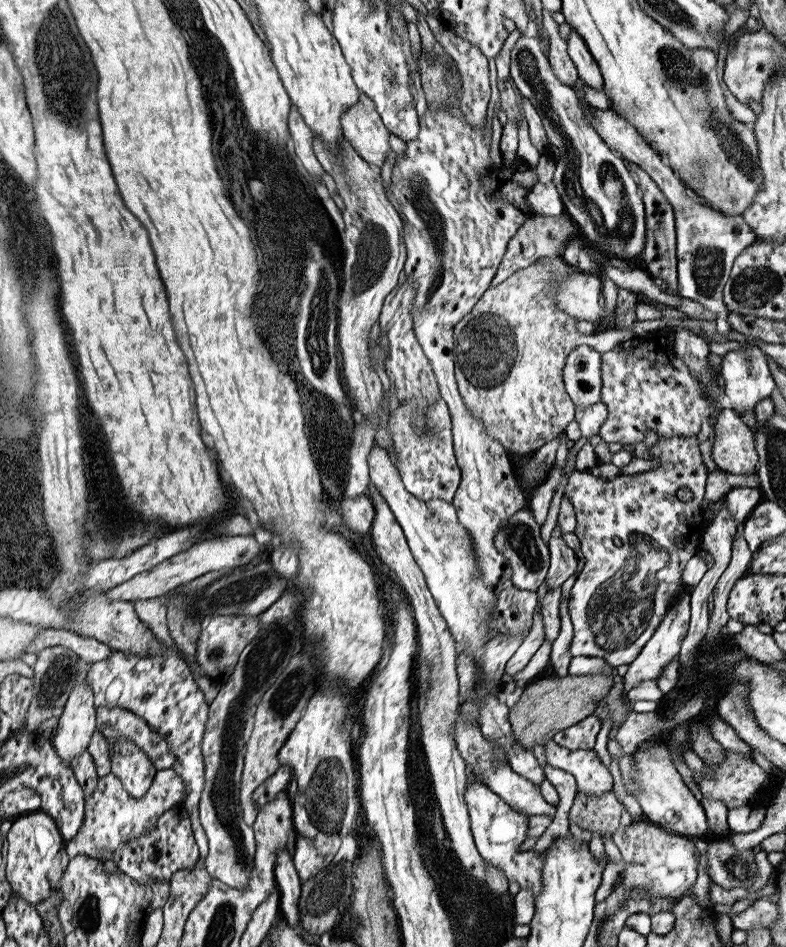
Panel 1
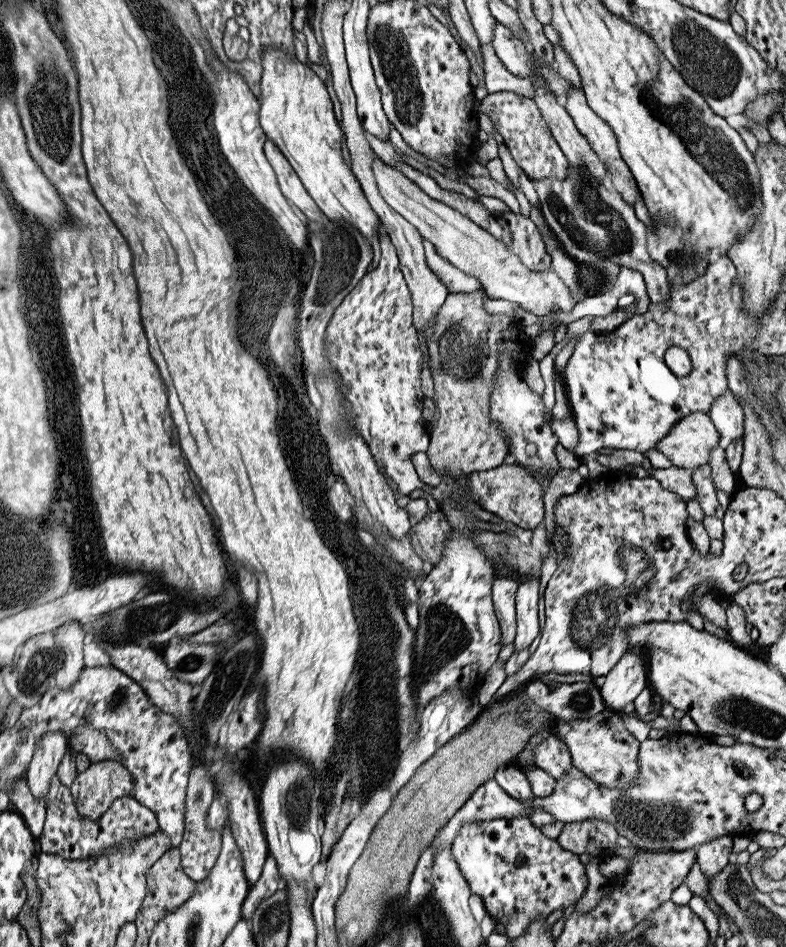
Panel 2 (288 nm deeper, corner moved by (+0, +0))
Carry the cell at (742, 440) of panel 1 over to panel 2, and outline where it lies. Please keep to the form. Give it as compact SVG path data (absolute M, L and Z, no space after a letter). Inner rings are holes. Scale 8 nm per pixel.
M693 412L685 416L657 444L657 452L663 452L673 466L685 470L709 466L711 452L715 448L721 448L721 436L707 412Z

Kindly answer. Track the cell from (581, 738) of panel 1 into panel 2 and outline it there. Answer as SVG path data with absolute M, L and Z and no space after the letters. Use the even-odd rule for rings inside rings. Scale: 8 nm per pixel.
M549 730L547 738L537 742L533 748L533 764L551 774L553 780L559 780L573 766L571 750L561 738L555 736L555 732Z

